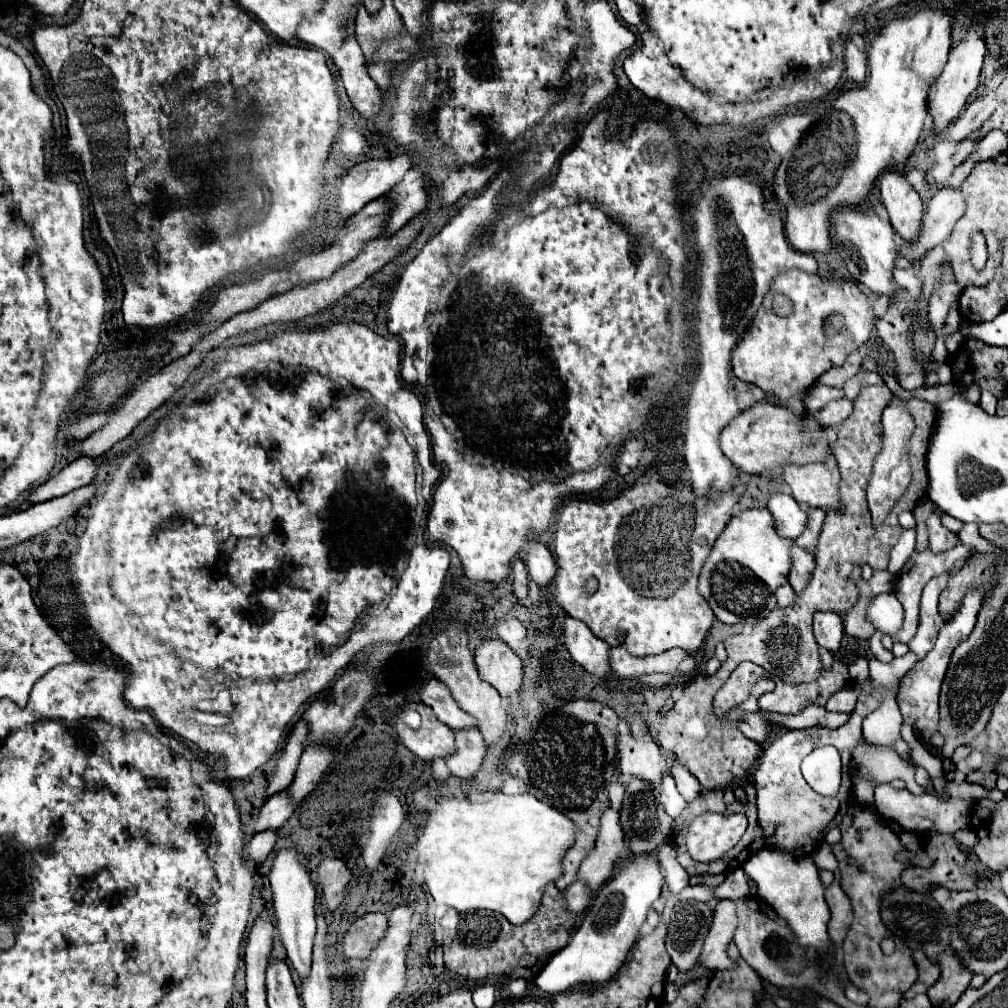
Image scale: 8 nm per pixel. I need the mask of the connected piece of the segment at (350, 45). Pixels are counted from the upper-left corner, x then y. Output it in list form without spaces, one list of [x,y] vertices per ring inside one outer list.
[[[348,33],[346,41],[342,47],[330,55],[334,65],[340,71],[340,77],[344,81],[346,93],[352,101],[352,105],[364,115],[364,117],[374,117],[378,113],[380,105],[380,89],[378,85],[368,77],[366,65],[364,65],[364,55],[362,49],[352,33]]]

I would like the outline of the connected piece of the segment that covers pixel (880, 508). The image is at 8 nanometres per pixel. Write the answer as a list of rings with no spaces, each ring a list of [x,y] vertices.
[[[894,395],[890,405],[884,409],[882,427],[884,427],[882,449],[874,459],[874,469],[872,469],[872,477],[870,477],[870,483],[868,483],[868,505],[870,505],[870,511],[872,511],[874,525],[880,525],[882,519],[890,513],[894,503],[900,499],[900,495],[908,487],[910,475],[912,475],[910,463],[908,463],[908,453],[906,453],[906,441],[910,439],[910,435],[914,431],[914,423],[912,423],[908,411],[900,405],[898,395]]]

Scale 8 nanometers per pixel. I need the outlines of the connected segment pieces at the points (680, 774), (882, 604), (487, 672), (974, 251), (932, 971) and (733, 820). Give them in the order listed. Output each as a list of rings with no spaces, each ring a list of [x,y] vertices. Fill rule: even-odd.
[[[680,761],[672,763],[672,777],[676,781],[676,787],[678,787],[680,795],[686,801],[692,801],[692,799],[696,799],[702,793],[702,785],[698,783],[698,779]]]
[[[880,593],[870,597],[866,619],[874,625],[876,631],[894,635],[902,627],[902,605],[894,593]]]
[[[484,637],[480,641],[480,645],[476,647],[474,655],[476,655],[476,665],[478,665],[482,679],[486,679],[490,685],[494,685],[502,697],[510,697],[514,691],[520,689],[520,685],[522,685],[522,661],[518,655],[512,653],[512,649],[502,639]]]
[[[978,231],[972,237],[972,245],[970,245],[970,263],[974,265],[974,269],[982,269],[986,265],[988,253],[986,253],[986,239],[984,235]]]
[[[914,951],[914,961],[918,965],[918,981],[914,983],[914,987],[910,987],[910,991],[906,991],[906,999],[912,999],[920,993],[926,993],[938,979],[940,979],[940,965],[934,959],[928,959],[928,955],[924,951]]]
[[[712,813],[698,815],[686,833],[686,847],[692,859],[708,863],[732,849],[748,827],[744,813]]]

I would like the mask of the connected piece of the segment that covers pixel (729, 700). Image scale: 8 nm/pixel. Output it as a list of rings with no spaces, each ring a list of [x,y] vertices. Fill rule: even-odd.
[[[742,663],[730,675],[730,679],[724,683],[724,687],[714,697],[714,711],[716,711],[716,715],[724,717],[732,707],[736,707],[742,701],[746,701],[750,691],[752,691],[754,679],[760,677],[760,675],[764,675],[764,669],[760,665]]]

